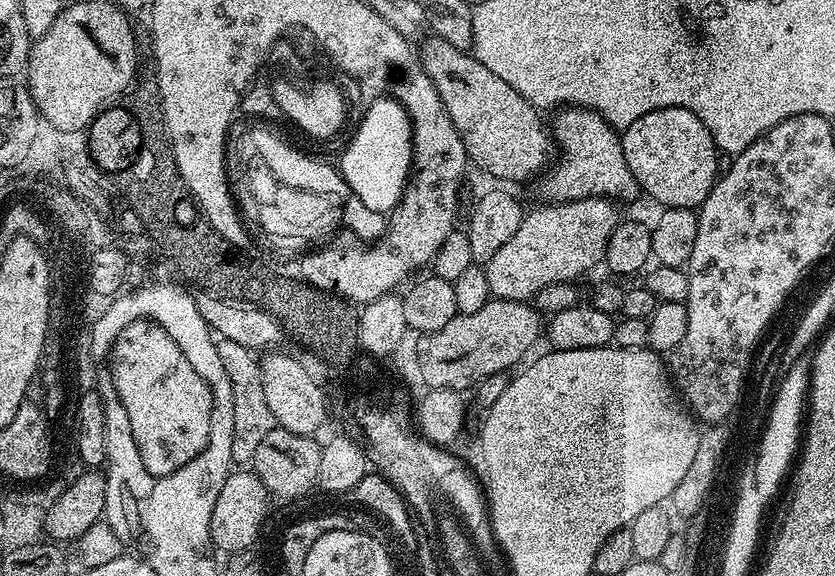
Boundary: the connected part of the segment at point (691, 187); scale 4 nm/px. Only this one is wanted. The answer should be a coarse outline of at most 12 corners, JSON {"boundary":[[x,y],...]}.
{"boundary":[[659,108],[623,129],[636,187],[699,209],[718,149],[690,110]]}

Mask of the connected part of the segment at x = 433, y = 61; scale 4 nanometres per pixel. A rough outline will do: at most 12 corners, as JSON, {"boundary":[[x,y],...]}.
{"boundary":[[439,38],[420,63],[469,161],[500,180],[554,156],[543,115]]}

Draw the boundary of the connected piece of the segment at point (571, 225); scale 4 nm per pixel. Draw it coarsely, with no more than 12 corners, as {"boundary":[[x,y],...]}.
{"boundary":[[602,196],[541,203],[483,265],[497,300],[531,301],[603,261]]}

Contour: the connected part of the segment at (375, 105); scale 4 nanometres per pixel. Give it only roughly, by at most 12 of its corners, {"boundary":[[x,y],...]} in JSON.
{"boundary":[[389,96],[342,156],[349,191],[392,211],[411,175],[412,122]]}

